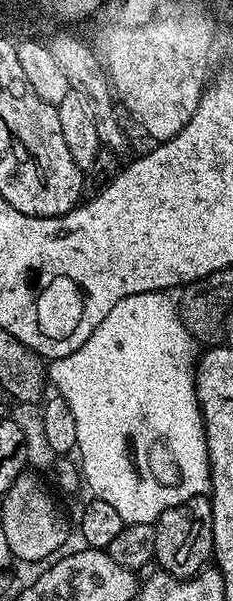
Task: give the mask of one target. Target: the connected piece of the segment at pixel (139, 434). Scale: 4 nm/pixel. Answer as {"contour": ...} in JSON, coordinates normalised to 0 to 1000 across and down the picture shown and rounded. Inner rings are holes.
{"contour":[[[695,483],[609,486],[592,493],[541,493],[541,499],[506,499],[489,512],[472,512],[472,526],[403,546],[386,566],[352,572],[300,592],[227,596],[197,616],[210,637],[240,641],[236,654],[275,664],[318,692],[318,705],[335,719],[335,774],[369,809],[382,809],[408,827],[455,832],[485,845],[506,845],[506,859],[524,859],[536,872],[657,874],[712,852],[712,845],[747,845],[820,829],[888,824],[910,812],[910,780],[893,770],[893,727],[876,722],[876,689],[858,684],[858,667],[841,657],[841,611],[850,607],[850,571],[824,556],[790,544],[773,519],[751,501],[721,498],[725,491]]]}

